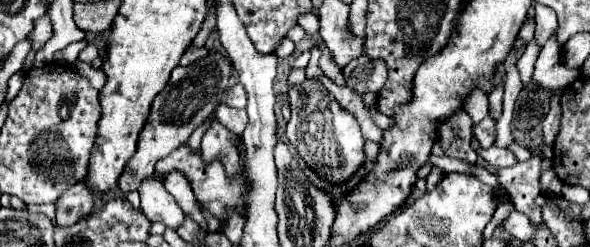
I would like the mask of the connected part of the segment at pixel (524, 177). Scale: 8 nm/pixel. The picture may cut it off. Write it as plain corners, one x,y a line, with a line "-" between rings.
534,156
528,162
500,168
496,176
500,180
500,186
508,192
514,208
524,212
538,224
540,208
534,204
534,198
540,194
540,158

